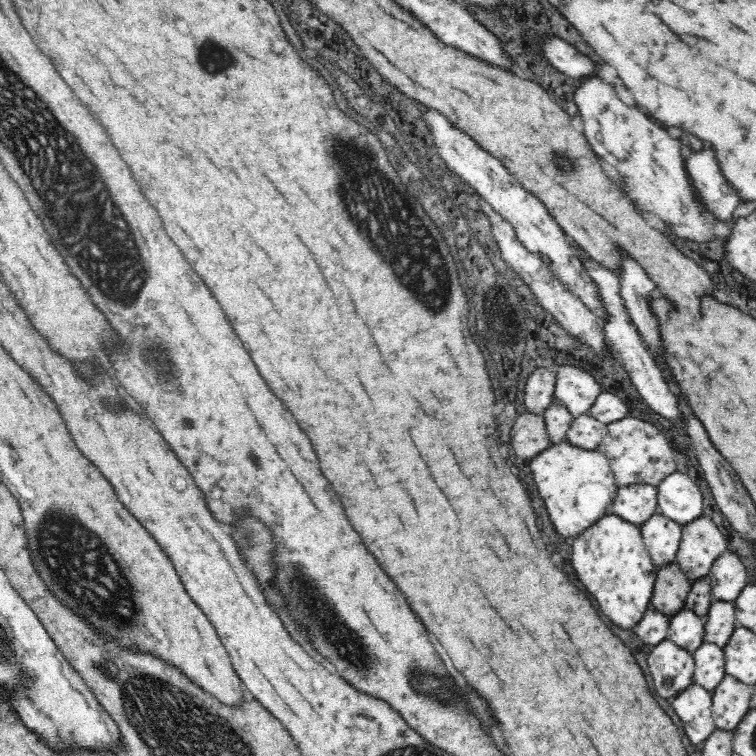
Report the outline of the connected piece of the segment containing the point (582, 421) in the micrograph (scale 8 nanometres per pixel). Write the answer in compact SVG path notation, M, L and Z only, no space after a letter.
M589 414L574 418L566 436L567 442L582 450L597 450L607 435L607 424Z

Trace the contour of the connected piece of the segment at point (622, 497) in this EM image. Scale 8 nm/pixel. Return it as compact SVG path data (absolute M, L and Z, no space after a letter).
M634 484L634 486L618 488L610 514L615 514L622 520L640 527L658 513L657 498L657 487L649 484Z

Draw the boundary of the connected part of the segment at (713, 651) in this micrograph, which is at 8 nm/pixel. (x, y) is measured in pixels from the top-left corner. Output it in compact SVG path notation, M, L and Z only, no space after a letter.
M704 643L692 653L695 660L693 684L712 694L726 676L724 651L719 646Z

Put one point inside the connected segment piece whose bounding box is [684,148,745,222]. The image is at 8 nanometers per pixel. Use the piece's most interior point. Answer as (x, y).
(710, 188)

